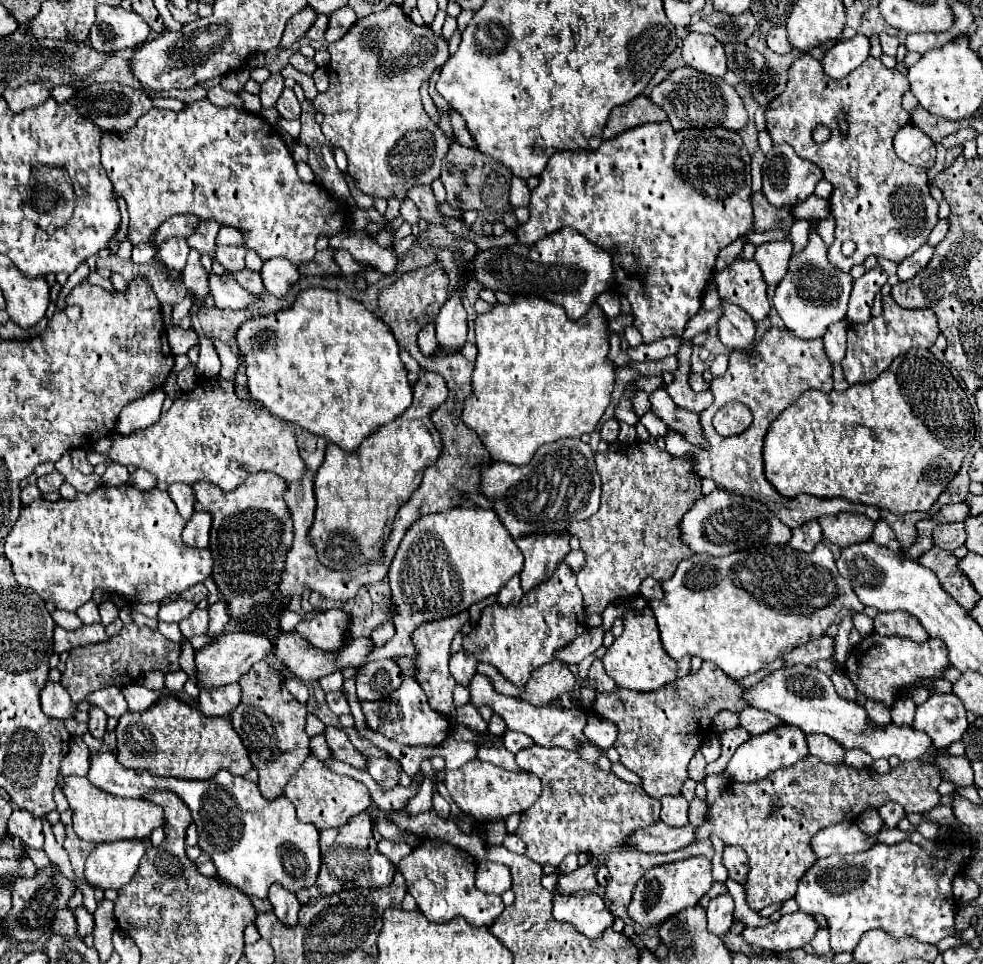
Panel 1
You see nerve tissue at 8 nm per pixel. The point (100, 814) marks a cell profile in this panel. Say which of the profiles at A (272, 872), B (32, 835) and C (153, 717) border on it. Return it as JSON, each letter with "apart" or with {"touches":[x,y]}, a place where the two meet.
{"A":{"touches":[108,792]},"B":"apart","C":"apart"}

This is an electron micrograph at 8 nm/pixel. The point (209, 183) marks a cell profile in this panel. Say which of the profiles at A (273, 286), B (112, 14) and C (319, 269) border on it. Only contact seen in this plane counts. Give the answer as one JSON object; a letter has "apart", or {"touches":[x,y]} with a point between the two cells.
{"A":{"touches":[283,257]},"B":"apart","C":{"touches":[309,261]}}

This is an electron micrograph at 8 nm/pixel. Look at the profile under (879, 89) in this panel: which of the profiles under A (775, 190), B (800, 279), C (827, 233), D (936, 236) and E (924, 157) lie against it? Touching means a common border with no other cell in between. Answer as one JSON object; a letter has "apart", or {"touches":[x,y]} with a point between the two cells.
{"A":{"touches":[802,156]},"B":{"touches":[833,262]},"C":{"touches":[834,229]},"D":{"touches":[930,231]},"E":{"touches":[896,152]}}

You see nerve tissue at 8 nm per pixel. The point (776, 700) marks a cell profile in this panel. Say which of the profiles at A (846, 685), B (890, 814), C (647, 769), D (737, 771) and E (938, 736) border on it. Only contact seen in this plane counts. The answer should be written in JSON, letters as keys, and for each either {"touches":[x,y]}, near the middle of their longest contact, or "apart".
{"A":{"touches":[838,692]},"B":"apart","C":{"touches":[745,698]},"D":{"touches":[796,727]},"E":{"touches":[930,738]}}

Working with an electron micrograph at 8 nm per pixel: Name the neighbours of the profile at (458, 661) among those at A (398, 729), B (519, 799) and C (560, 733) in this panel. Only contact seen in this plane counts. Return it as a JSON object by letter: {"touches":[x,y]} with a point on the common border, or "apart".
{"A":"apart","B":"apart","C":{"touches":[471,679]}}

